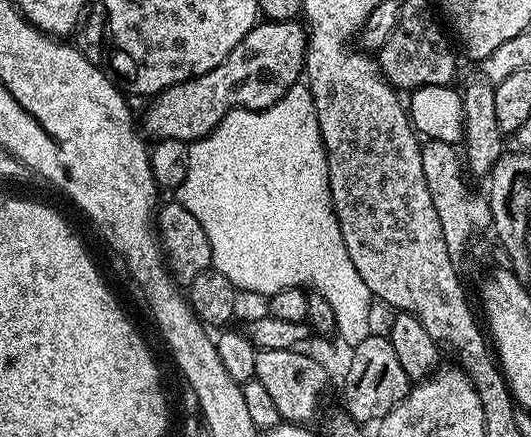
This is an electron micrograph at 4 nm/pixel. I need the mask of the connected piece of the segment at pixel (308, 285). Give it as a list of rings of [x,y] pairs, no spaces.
[[[304,82],[294,83],[293,88],[275,105],[264,107],[262,111],[246,111],[244,109],[234,109],[213,128],[209,134],[202,139],[188,144],[189,160],[187,161],[187,177],[183,177],[180,186],[176,188],[175,199],[182,207],[203,225],[203,233],[207,233],[207,241],[211,245],[213,254],[212,266],[227,281],[231,281],[238,292],[254,291],[255,294],[268,297],[279,293],[288,287],[300,287],[302,289],[313,289],[317,279],[343,279],[353,281],[357,278],[357,270],[347,253],[347,245],[343,245],[341,230],[337,224],[337,215],[333,212],[333,195],[329,191],[329,161],[325,154],[325,145],[321,142],[321,130],[317,120],[317,110],[313,104],[313,94],[309,92],[308,86]]]

